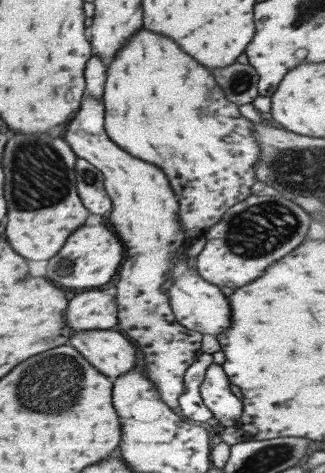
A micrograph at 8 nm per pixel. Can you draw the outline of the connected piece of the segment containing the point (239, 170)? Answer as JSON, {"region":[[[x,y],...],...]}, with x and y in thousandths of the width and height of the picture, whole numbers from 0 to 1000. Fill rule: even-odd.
{"region":[[[437,61],[391,85],[332,137],[314,214],[320,273],[338,298],[406,332],[480,349],[511,370],[548,427],[548,465],[572,501],[628,501],[695,442],[769,414],[766,395],[788,385],[782,349],[800,321],[797,302],[782,296],[782,262],[732,237],[720,216],[692,209],[652,159],[523,82]]]}

